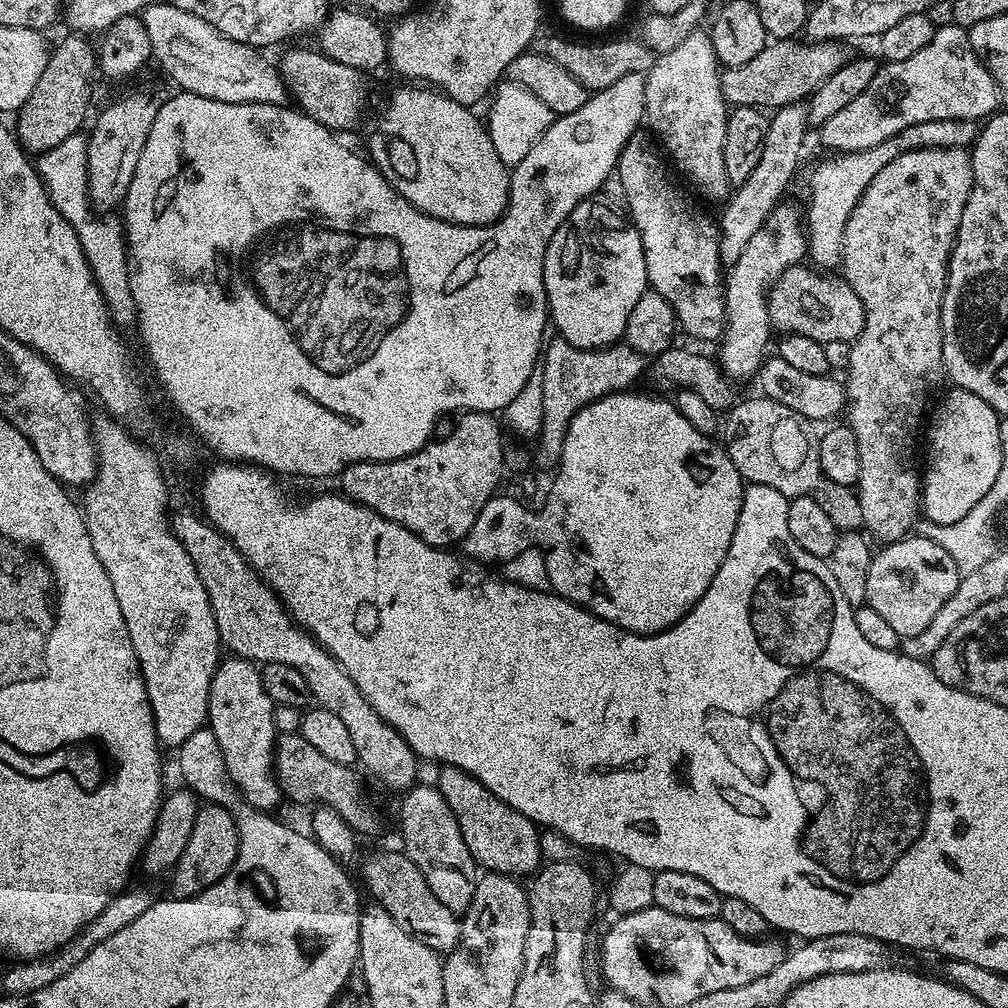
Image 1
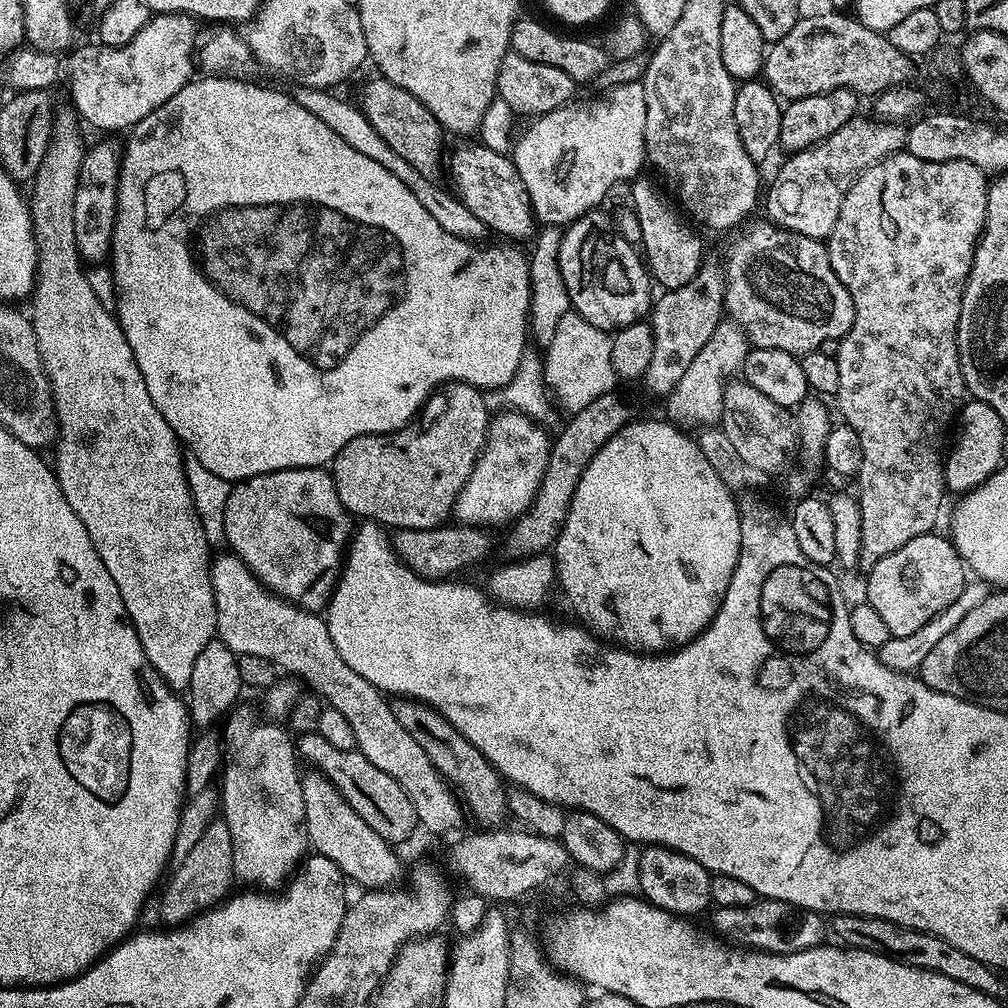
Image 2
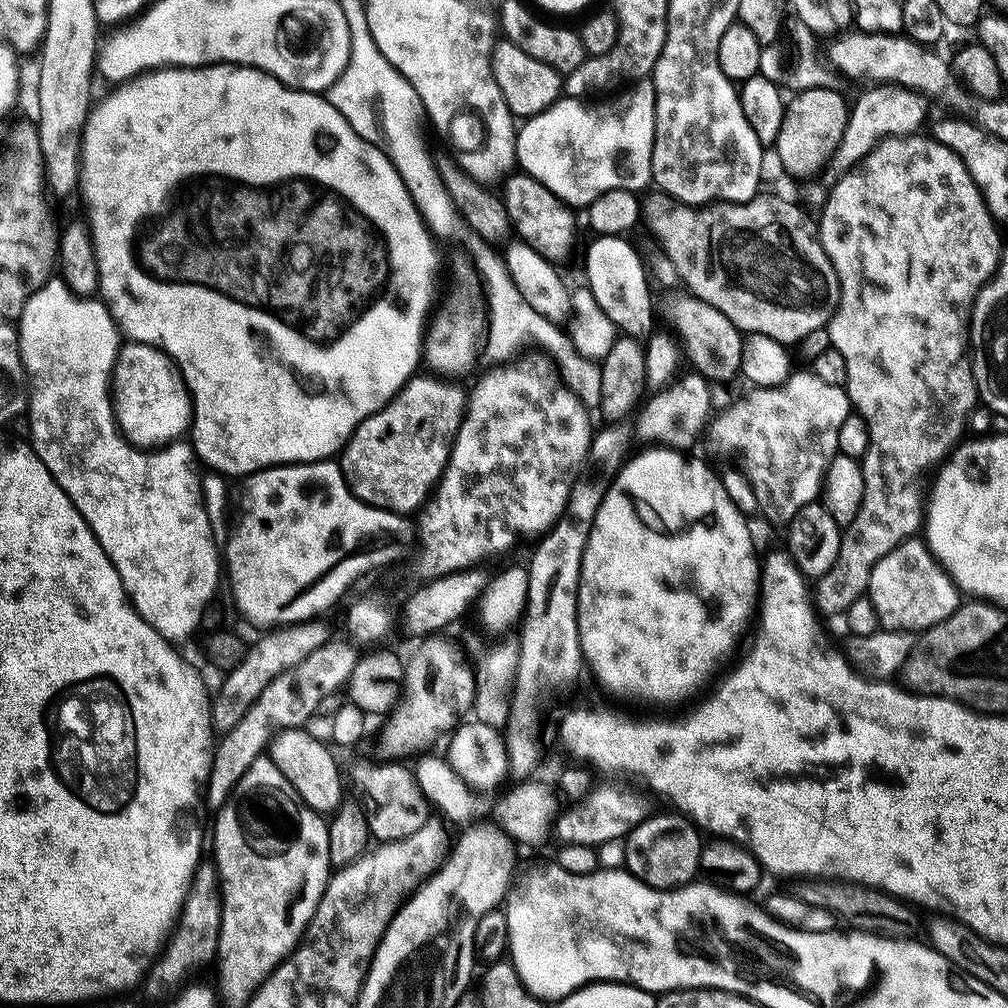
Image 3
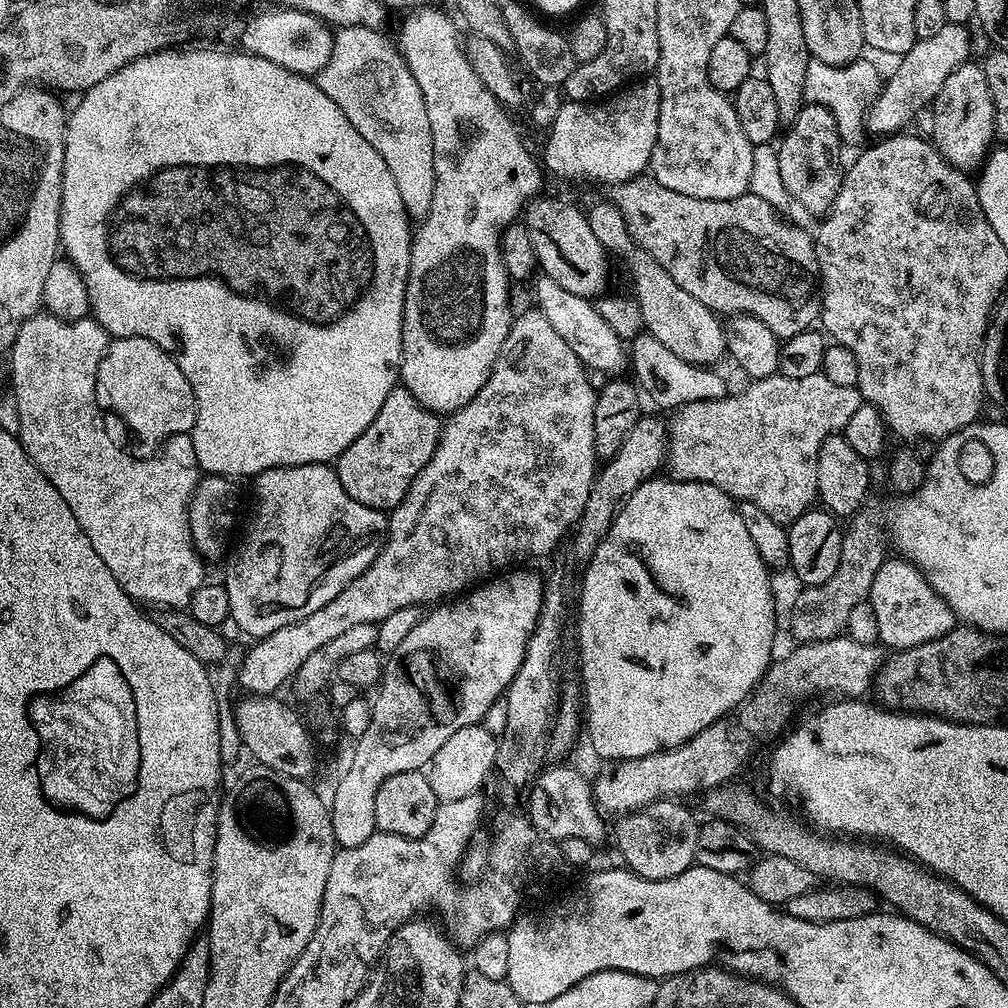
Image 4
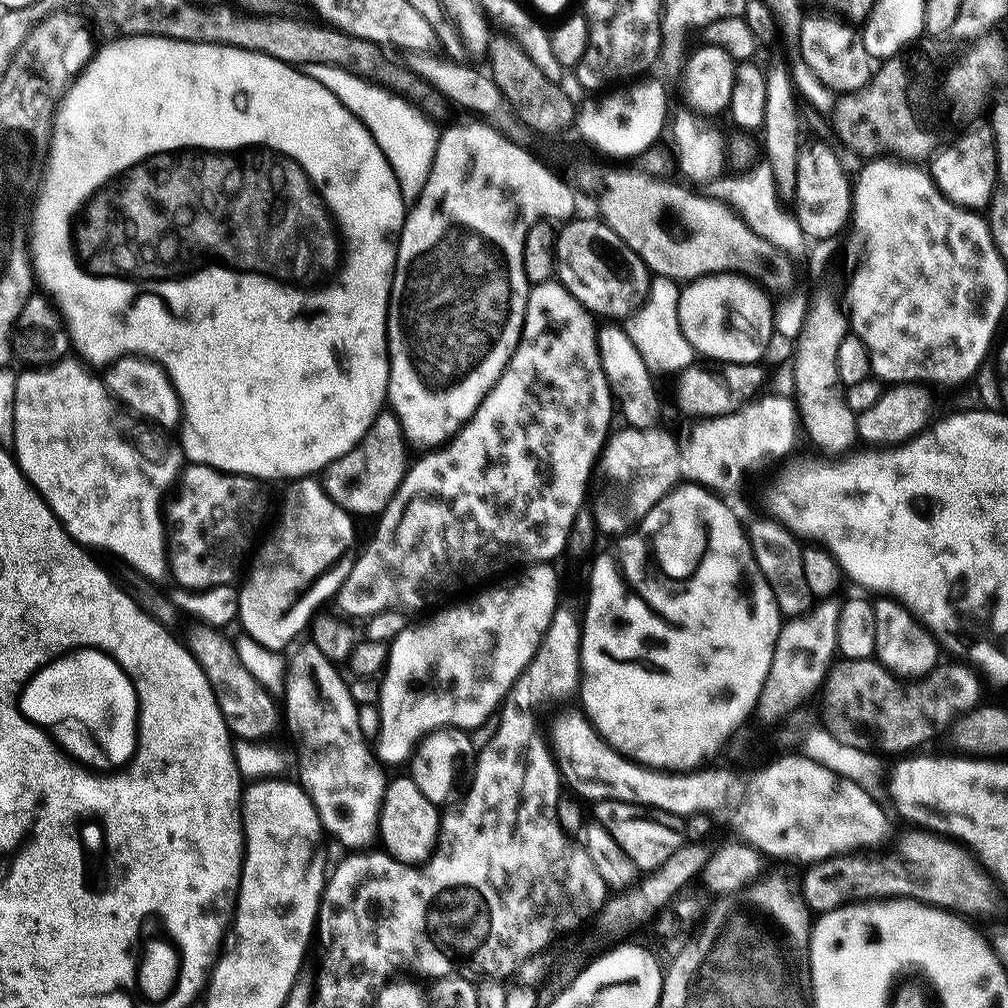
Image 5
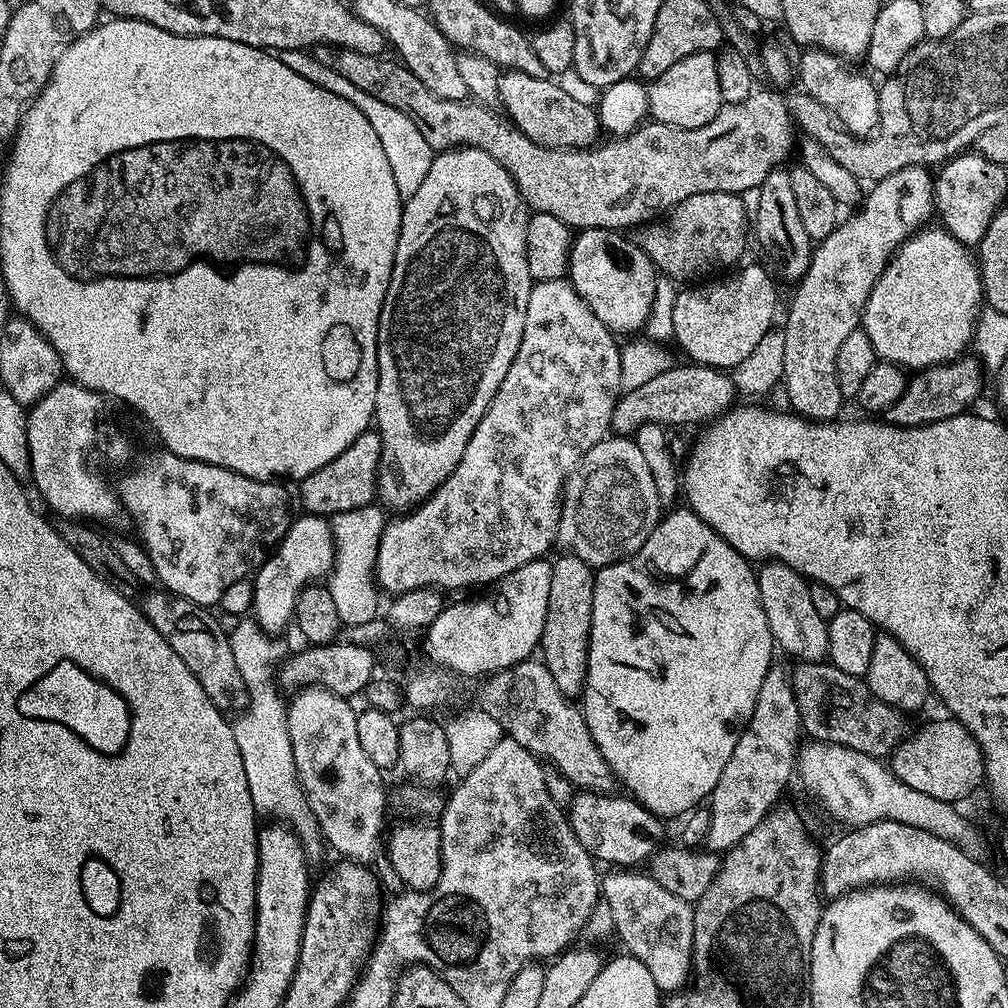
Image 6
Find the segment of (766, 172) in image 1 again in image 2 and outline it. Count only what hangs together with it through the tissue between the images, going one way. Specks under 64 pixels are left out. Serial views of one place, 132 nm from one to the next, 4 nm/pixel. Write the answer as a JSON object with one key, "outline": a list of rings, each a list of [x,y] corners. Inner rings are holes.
{"outline":[[[704,266],[686,286],[665,291],[665,296],[657,304],[655,301],[650,312],[653,357],[650,358],[650,364],[642,377],[642,384],[654,395],[664,398],[675,390],[682,374],[690,370],[690,362],[698,358],[698,350],[702,350],[702,346],[710,342],[710,334],[714,334],[714,330],[722,322],[722,311],[726,306],[725,282],[721,269],[719,272],[716,268]]]}

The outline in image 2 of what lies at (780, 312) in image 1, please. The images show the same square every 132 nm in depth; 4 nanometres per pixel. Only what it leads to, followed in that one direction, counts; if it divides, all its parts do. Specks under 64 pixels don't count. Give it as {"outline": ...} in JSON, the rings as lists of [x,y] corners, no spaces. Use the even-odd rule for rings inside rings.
{"outline":[[[807,236],[804,240],[796,240],[798,244],[798,262],[804,268],[812,268],[814,276],[826,278],[826,284],[830,288],[832,300],[834,300],[834,308],[832,308],[832,320],[828,320],[826,324],[806,324],[794,318],[788,318],[776,310],[772,310],[766,304],[756,304],[758,308],[758,316],[752,312],[748,314],[748,310],[744,312],[744,322],[750,326],[742,326],[742,322],[738,322],[738,318],[730,318],[731,323],[734,323],[744,331],[744,335],[748,337],[749,341],[757,348],[773,348],[774,350],[782,350],[793,354],[803,354],[805,352],[815,352],[822,346],[822,342],[836,339],[841,341],[844,335],[850,330],[850,326],[854,322],[854,306],[850,294],[846,290],[846,286],[842,286],[842,282],[838,278],[838,274],[834,274],[834,270],[830,266],[830,258],[828,257],[828,250],[824,240],[815,240]]]}

